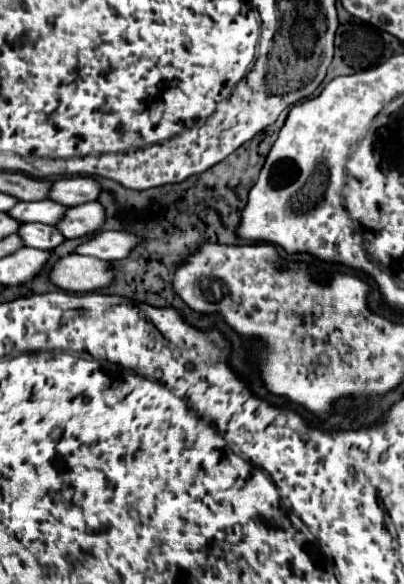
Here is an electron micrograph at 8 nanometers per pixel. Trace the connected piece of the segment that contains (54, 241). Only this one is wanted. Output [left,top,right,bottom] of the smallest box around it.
[18,223,66,251]

